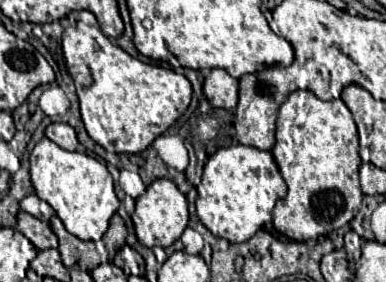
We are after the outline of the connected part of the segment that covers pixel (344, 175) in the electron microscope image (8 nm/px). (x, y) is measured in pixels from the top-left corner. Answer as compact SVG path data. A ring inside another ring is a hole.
M310 90L292 92L278 112L276 144L272 148L274 160L280 168L282 178L288 184L288 194L274 208L274 228L292 240L310 240L328 234L344 224L348 224L360 210L362 190L358 182L358 130L354 118L342 100L320 100Z

